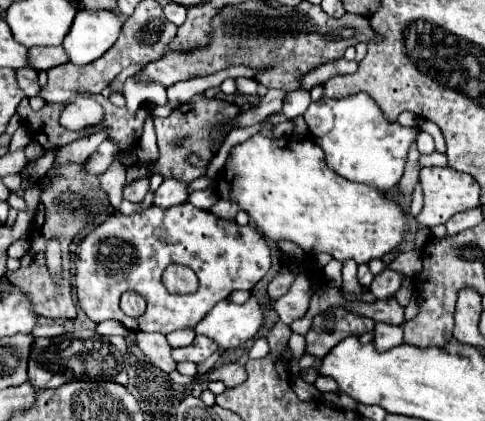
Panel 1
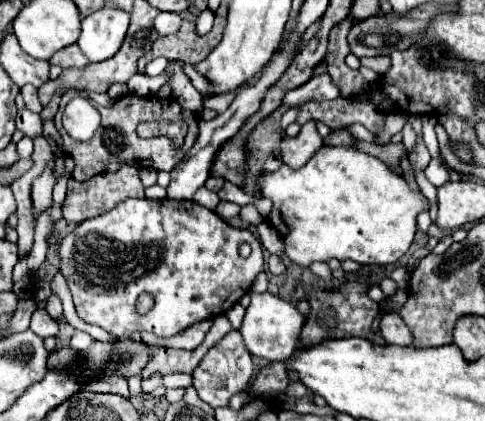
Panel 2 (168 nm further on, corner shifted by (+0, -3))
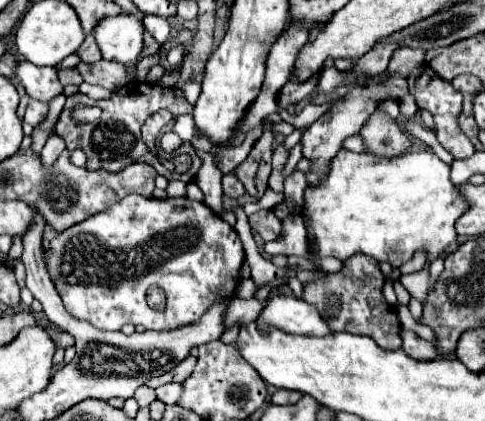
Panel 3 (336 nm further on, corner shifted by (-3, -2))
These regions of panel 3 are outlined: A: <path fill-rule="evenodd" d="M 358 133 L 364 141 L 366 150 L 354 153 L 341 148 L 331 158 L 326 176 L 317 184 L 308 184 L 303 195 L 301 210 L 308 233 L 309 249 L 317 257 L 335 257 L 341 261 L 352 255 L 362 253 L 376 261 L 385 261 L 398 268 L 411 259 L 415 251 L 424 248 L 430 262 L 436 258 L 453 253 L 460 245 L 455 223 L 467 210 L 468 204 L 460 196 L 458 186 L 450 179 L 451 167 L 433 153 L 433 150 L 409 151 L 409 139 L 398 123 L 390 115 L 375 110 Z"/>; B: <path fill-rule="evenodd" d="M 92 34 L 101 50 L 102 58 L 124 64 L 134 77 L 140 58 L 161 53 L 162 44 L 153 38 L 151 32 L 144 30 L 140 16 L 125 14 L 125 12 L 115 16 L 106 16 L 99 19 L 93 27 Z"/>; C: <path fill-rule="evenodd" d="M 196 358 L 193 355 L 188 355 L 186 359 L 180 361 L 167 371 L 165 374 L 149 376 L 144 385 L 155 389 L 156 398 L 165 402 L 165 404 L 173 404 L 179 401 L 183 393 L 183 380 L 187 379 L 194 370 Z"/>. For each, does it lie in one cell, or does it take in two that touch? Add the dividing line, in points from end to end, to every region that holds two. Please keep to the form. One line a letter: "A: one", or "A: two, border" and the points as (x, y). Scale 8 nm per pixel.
A: two, border (365, 151), (388, 157), (396, 156), (406, 151)
B: two, border (144, 30), (142, 33), (140, 57)
C: two, border (182, 383), (168, 382), (159, 385), (155, 389)

